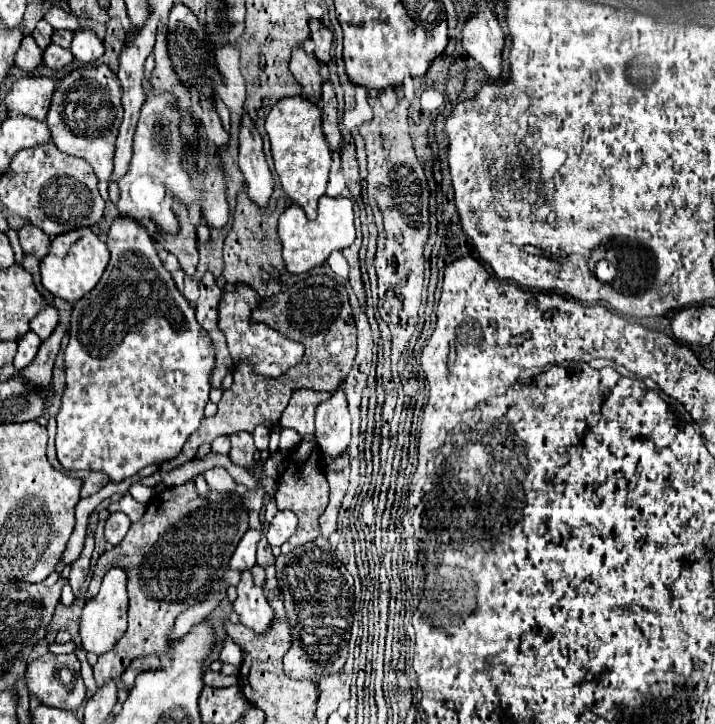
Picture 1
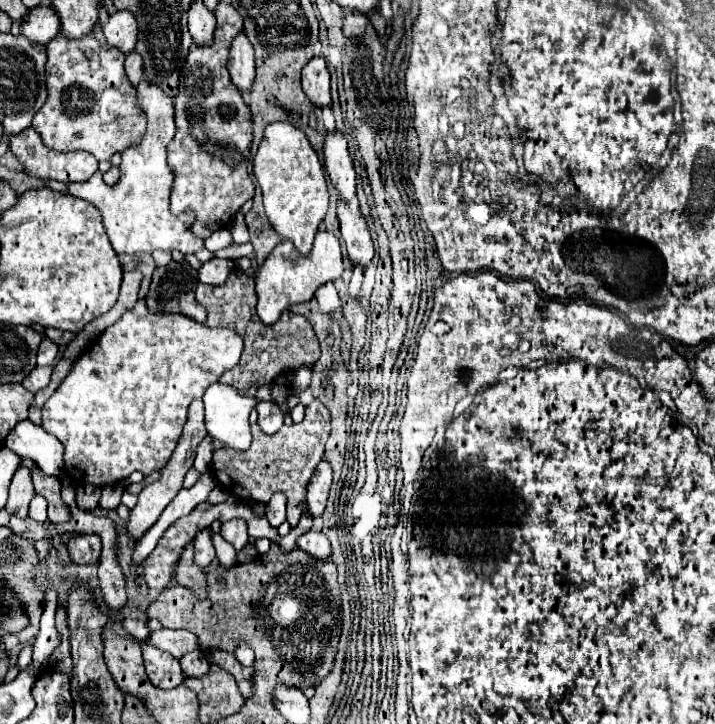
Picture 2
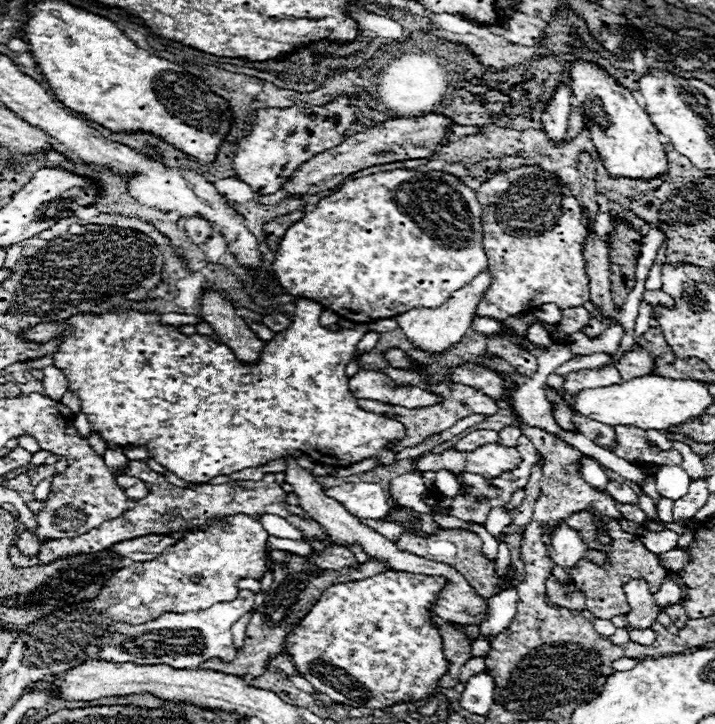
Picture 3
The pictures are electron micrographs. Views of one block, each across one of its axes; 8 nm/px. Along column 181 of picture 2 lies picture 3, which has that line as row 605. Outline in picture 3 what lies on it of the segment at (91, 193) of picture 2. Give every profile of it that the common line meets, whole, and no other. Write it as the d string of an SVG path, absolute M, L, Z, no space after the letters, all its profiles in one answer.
M240 590L234 602L222 602L208 610L198 612L166 612L154 622L144 622L142 626L130 626L126 622L112 622L110 630L102 636L102 646L98 660L104 662L138 662L138 664L168 664L174 668L196 668L198 664L220 658L230 662L236 658L236 648L232 642L232 624L252 610L254 592Z

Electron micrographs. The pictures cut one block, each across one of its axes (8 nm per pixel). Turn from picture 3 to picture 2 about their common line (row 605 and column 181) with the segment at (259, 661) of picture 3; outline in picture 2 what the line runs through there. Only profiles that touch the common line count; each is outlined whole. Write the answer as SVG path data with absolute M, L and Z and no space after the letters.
M170 262L164 268L156 268L146 306L154 314L184 314L200 324L206 322L206 310L194 300L198 286L198 272L188 262Z

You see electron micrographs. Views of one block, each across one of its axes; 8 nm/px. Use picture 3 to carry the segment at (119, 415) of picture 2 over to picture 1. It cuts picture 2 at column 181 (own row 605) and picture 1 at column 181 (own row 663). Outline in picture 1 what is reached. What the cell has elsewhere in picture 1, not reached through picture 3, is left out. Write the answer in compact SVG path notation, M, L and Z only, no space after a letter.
M118 218L108 232L108 250L110 250L110 262L100 278L100 282L84 296L80 298L72 308L72 324L70 324L70 342L66 346L64 354L64 376L66 386L62 394L62 408L58 412L58 434L56 434L56 450L58 460L66 470L100 470L106 474L112 482L122 482L124 478L130 478L138 474L138 470L150 466L150 464L162 464L172 460L188 440L188 436L200 426L200 420L204 418L204 406L210 402L208 394L212 390L210 376L216 366L216 354L212 340L208 340L208 334L204 334L204 328L194 318L192 304L182 296L182 292L176 288L170 272L160 262L152 238L144 228L140 228L132 218Z

